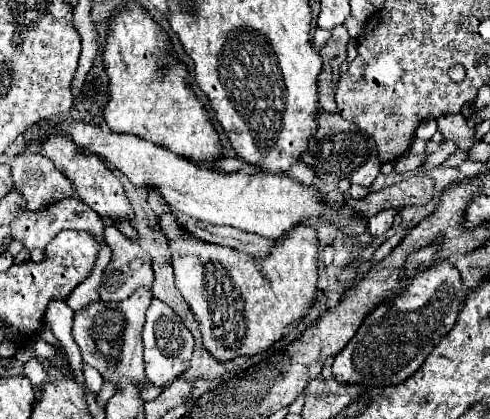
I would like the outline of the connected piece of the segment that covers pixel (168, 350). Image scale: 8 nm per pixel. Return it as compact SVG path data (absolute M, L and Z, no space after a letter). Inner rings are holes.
M156 297L152 299L148 313L146 313L146 325L142 331L142 341L144 341L144 373L146 373L150 383L164 387L188 369L194 339L188 333L186 325L182 325L182 319L166 303L158 301Z

